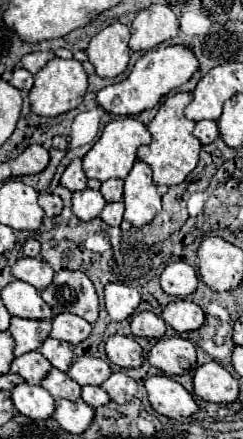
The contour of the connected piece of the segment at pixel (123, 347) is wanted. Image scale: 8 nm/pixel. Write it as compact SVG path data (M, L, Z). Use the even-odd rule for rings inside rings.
M114 334L106 340L106 356L120 368L138 368L142 364L142 348L134 338Z

